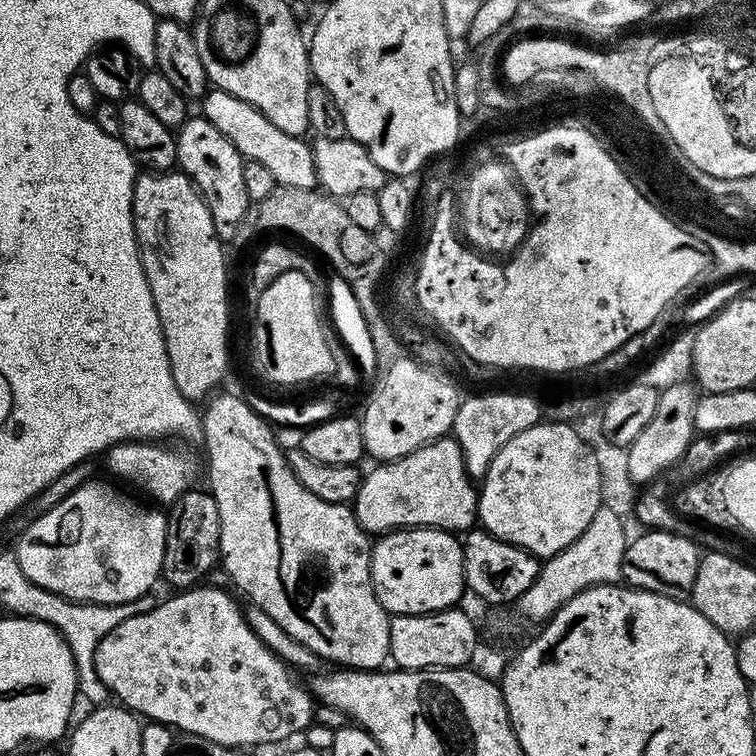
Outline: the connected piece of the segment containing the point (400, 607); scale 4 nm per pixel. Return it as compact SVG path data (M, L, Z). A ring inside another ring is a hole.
M397 528L385 532L379 537L380 541L372 544L372 585L376 591L376 597L382 607L392 616L405 616L406 614L426 614L427 612L441 612L443 608L451 608L459 605L460 595L465 595L464 567L462 566L462 544L453 533L444 532L441 528Z

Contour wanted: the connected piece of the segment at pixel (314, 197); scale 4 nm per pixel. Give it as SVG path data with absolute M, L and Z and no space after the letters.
M277 186L270 198L259 201L254 208L254 216L264 228L281 228L284 232L293 232L296 236L304 236L308 244L317 248L317 253L324 257L328 252L338 252L338 238L342 232L350 228L354 222L344 222L346 210L343 203L320 190L310 188L281 188Z

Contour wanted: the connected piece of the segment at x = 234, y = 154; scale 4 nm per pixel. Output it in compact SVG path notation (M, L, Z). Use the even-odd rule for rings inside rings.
M203 114L189 115L188 121L183 124L175 133L176 137L176 163L179 171L183 172L192 180L192 185L200 191L200 197L206 202L210 210L210 218L216 227L216 234L221 241L228 242L228 239L236 232L236 227L244 220L244 215L249 215L250 201L246 194L246 185L242 175L242 166L245 159L240 151L222 134L222 130L217 130Z

